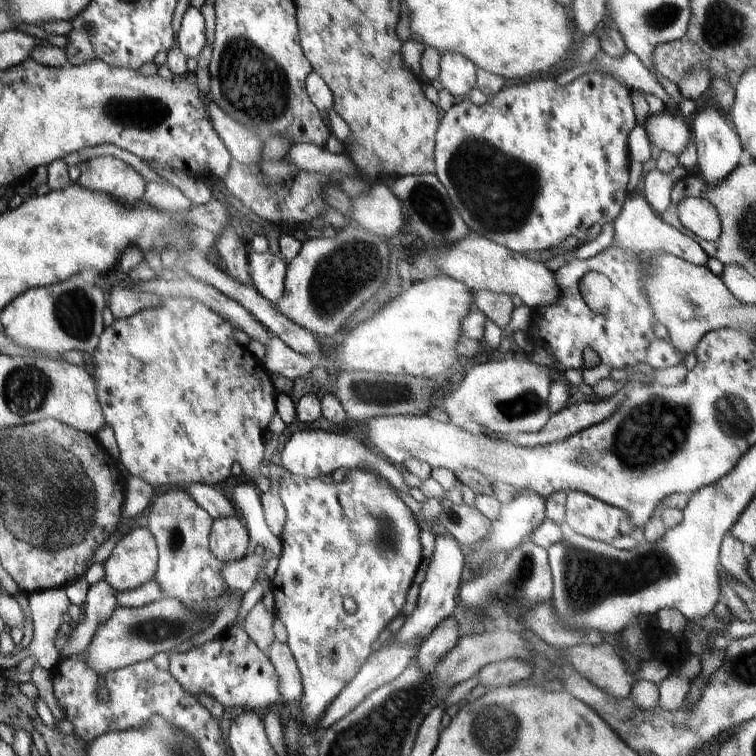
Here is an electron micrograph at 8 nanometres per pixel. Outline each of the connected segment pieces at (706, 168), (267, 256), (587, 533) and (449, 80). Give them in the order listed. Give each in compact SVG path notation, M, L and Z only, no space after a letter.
M714 104L704 106L703 110L698 107L690 120L698 160L693 168L686 169L687 174L701 178L704 184L709 187L715 187L718 183L721 183L740 165L740 156L744 156L744 149L735 128L732 126L730 116L722 116L716 108Z
M249 250L247 257L252 271L253 287L269 302L275 305L284 292L287 263L270 252L257 253Z
M566 491L565 521L582 536L611 543L618 536L630 536L637 526L626 511L593 496Z
M447 52L441 54L440 82L453 97L467 98L471 88L477 86L477 66L463 54Z

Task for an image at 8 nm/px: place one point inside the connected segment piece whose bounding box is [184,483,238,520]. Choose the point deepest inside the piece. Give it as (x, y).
(211, 499)

